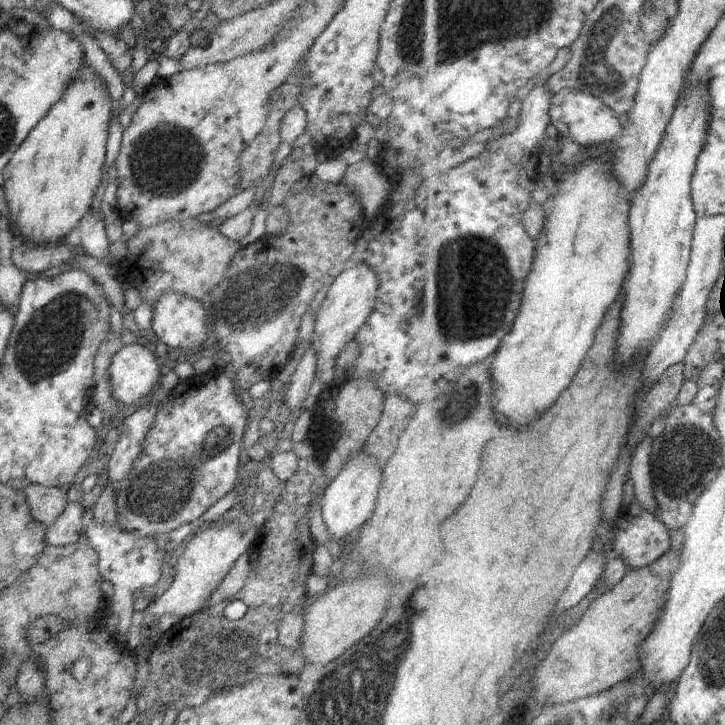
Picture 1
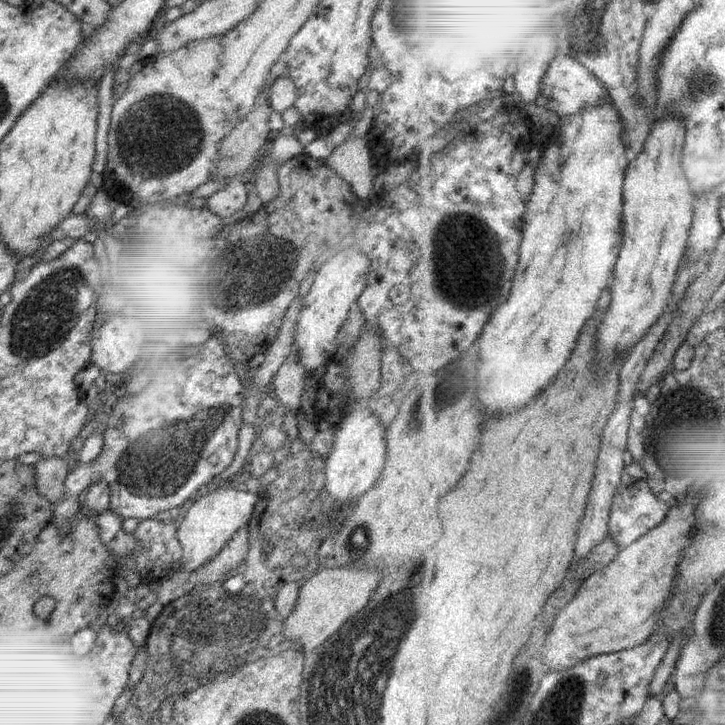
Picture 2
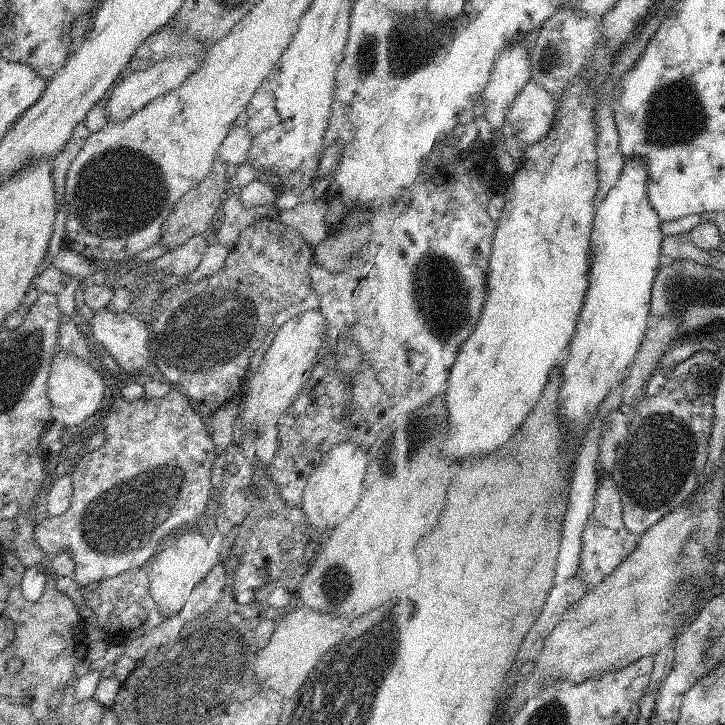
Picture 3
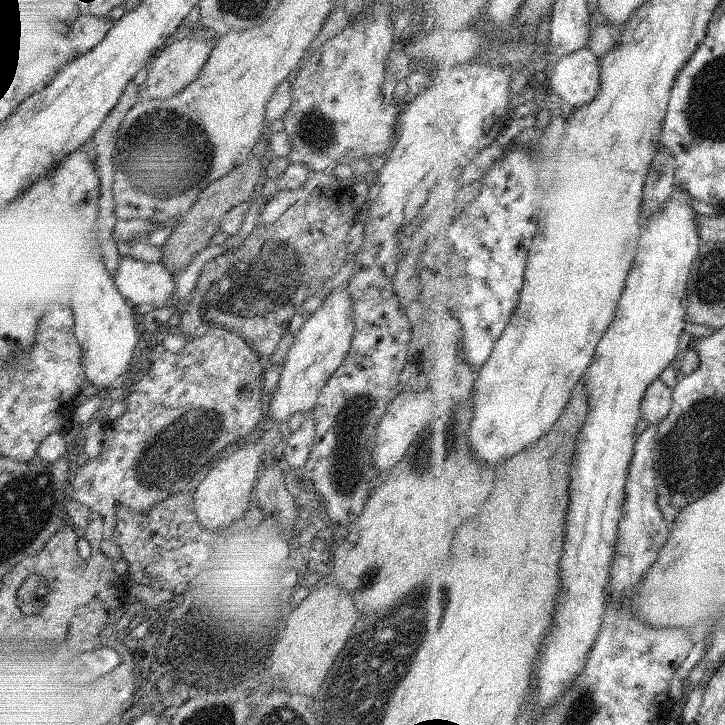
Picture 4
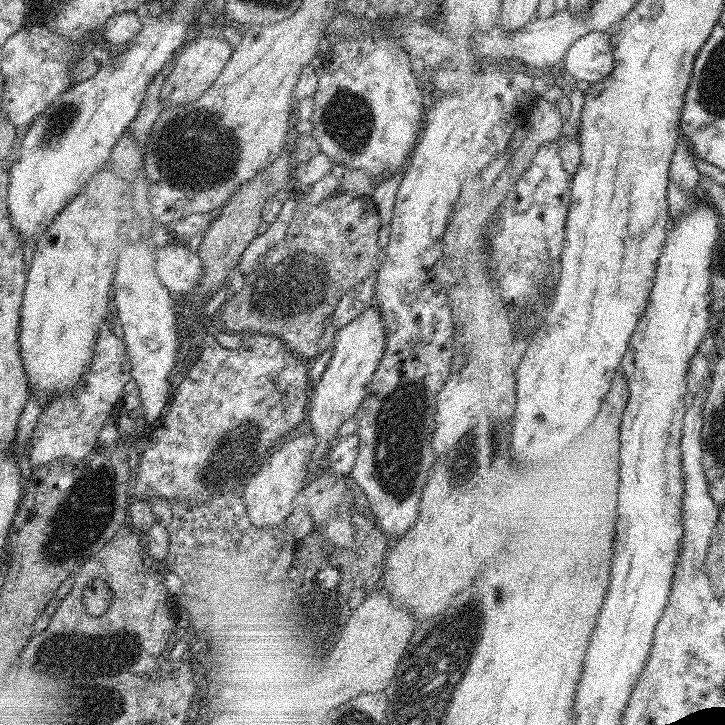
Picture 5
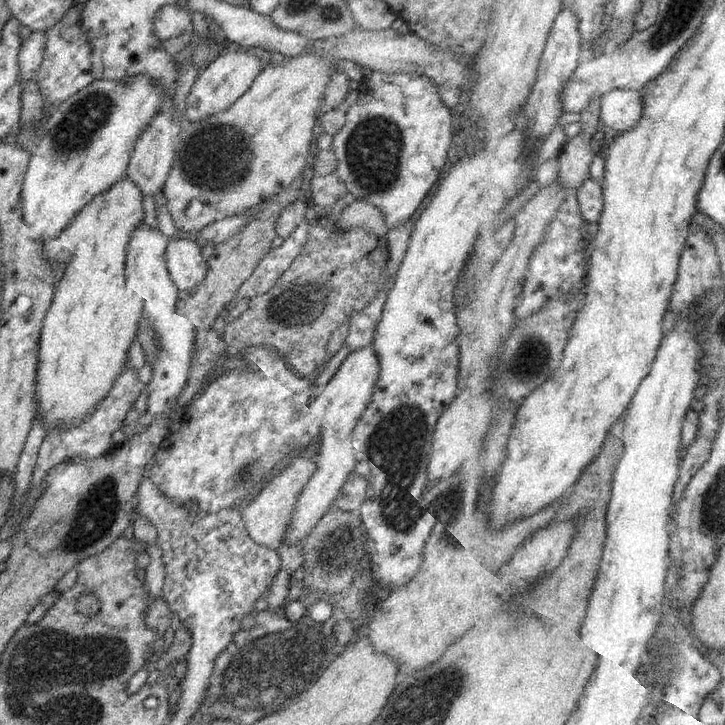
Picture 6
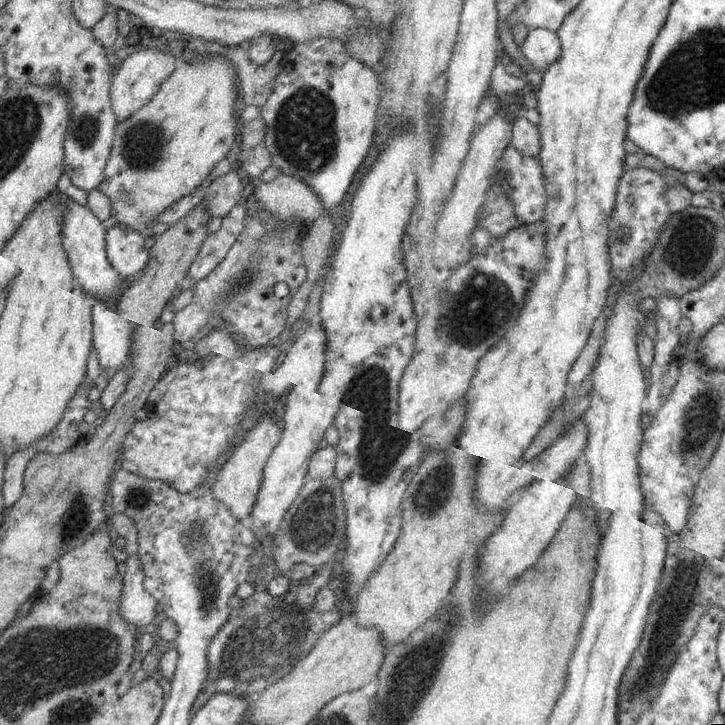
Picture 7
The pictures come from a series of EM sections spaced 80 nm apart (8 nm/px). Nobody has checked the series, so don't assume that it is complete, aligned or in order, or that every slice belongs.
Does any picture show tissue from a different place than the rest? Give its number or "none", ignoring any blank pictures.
none

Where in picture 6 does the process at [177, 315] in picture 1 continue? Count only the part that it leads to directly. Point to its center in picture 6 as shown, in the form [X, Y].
[187, 263]

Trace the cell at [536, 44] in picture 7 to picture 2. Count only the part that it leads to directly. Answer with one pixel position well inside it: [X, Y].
[570, 87]

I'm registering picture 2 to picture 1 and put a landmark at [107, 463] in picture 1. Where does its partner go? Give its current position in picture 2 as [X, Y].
[104, 438]

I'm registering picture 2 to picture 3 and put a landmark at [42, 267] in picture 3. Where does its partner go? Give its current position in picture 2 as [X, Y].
[80, 210]

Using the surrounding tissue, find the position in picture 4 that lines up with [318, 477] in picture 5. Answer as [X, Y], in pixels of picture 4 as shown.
[270, 473]

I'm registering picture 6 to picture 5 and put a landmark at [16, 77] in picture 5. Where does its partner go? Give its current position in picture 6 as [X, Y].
[48, 63]

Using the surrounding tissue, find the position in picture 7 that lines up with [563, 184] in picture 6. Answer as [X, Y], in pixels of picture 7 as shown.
[494, 130]

